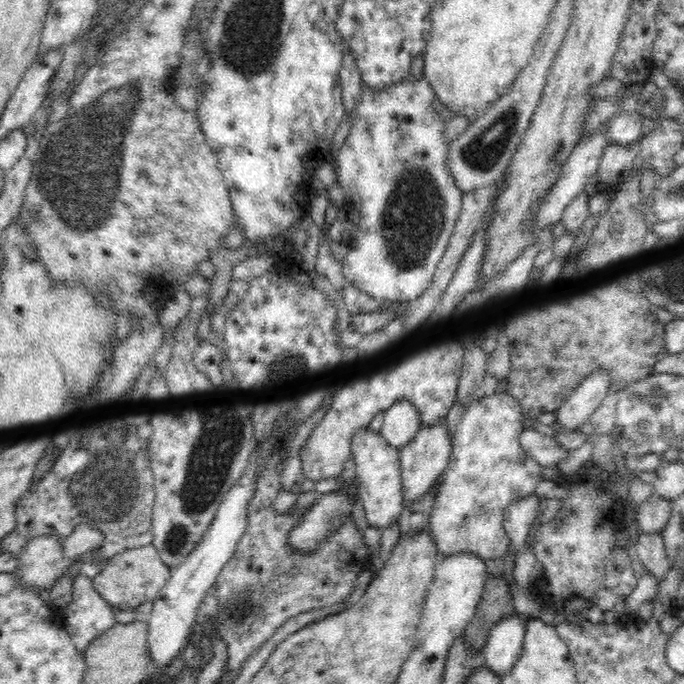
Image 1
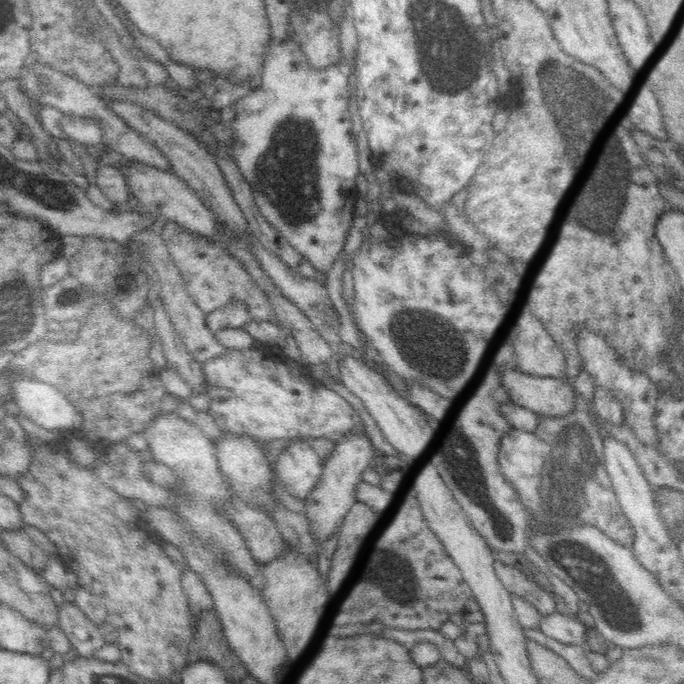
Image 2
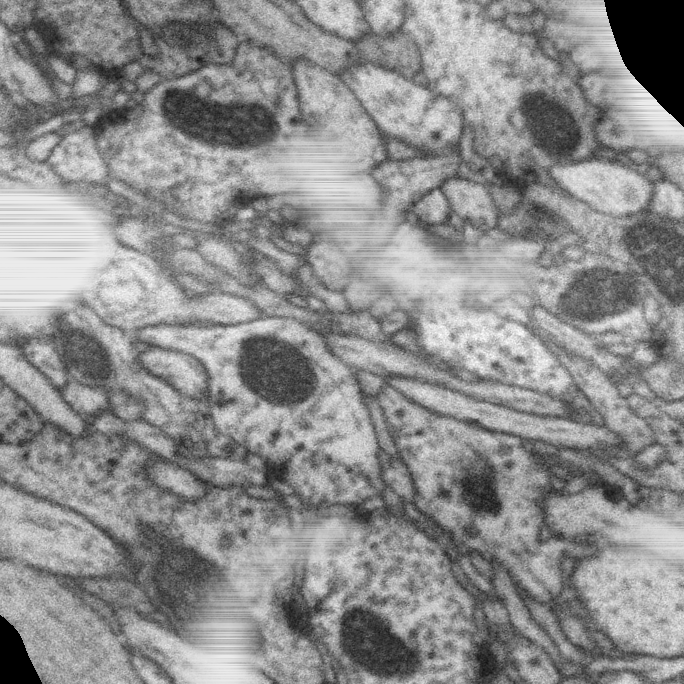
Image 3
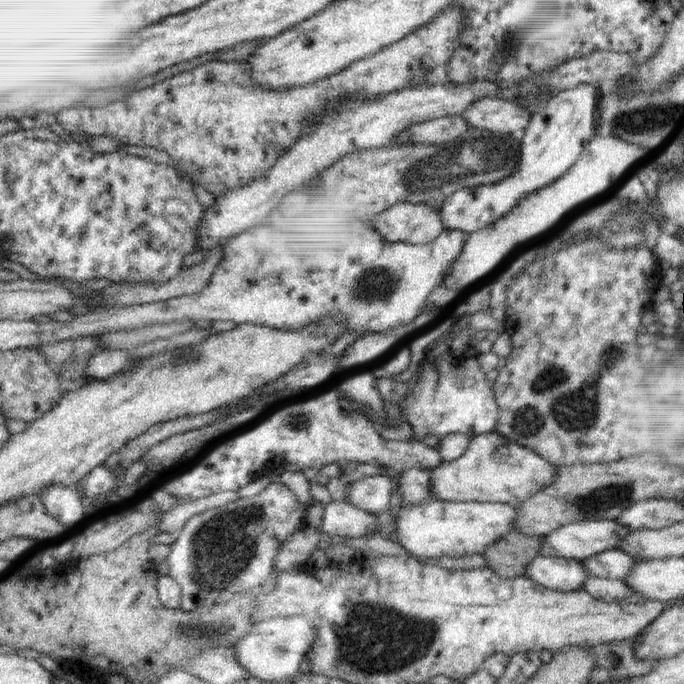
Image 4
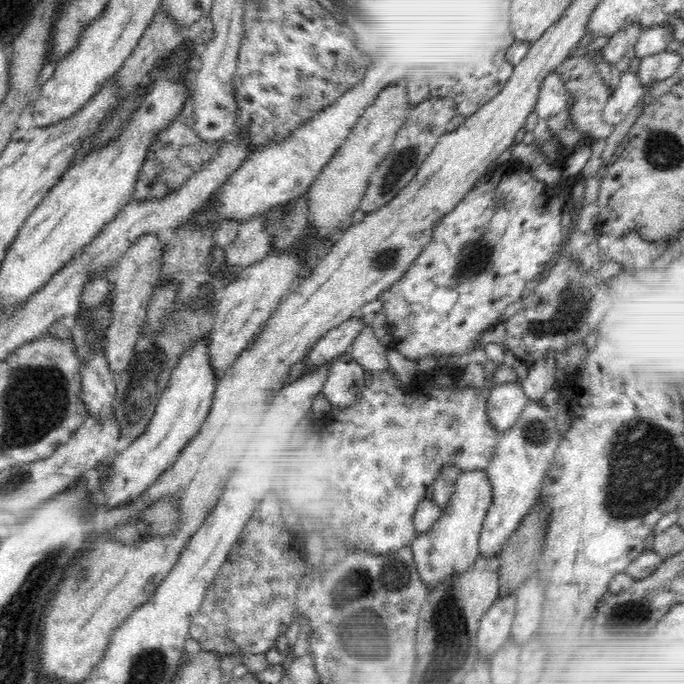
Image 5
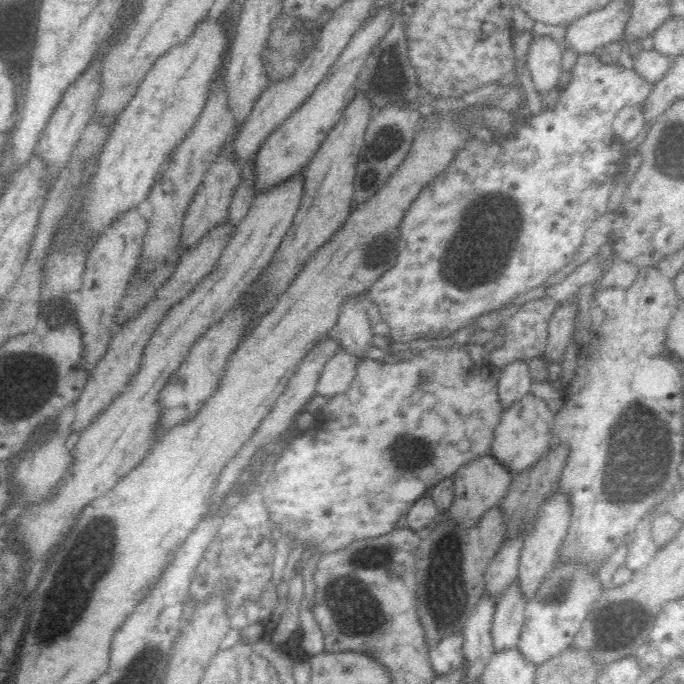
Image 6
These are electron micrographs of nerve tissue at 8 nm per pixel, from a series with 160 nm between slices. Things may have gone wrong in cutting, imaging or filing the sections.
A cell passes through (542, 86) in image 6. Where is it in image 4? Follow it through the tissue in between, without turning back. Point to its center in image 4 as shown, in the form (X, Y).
(63, 502)

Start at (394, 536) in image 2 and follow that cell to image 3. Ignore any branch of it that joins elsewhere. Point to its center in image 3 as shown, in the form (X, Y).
(208, 141)

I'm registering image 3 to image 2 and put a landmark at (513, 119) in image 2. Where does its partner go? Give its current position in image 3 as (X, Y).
(286, 607)

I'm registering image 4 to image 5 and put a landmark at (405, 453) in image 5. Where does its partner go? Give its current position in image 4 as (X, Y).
(419, 419)

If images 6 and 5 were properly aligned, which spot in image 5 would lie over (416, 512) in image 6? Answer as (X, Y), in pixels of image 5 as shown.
(421, 531)

